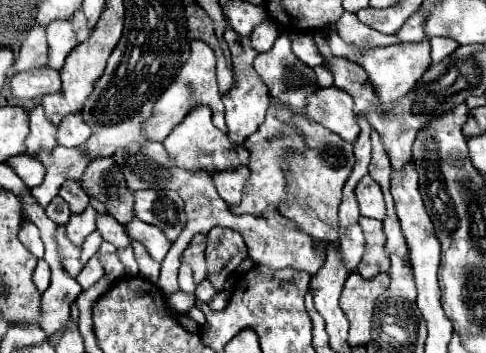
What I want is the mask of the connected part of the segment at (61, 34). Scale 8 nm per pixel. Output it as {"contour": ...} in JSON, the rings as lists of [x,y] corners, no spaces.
{"contour":[[[60,20],[60,22],[52,22],[46,28],[46,36],[48,36],[48,68],[52,70],[62,70],[66,56],[76,48],[78,40],[72,28],[70,20]]]}

